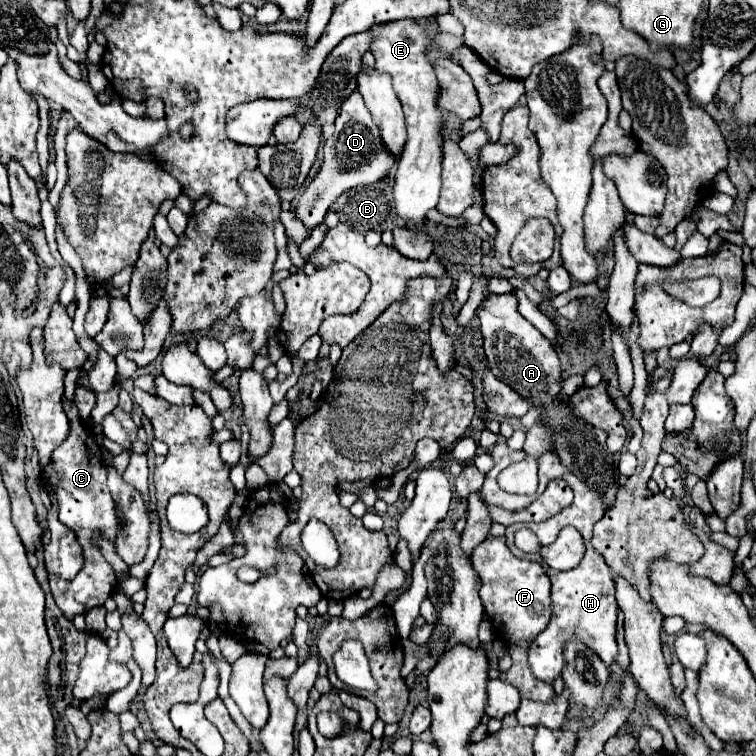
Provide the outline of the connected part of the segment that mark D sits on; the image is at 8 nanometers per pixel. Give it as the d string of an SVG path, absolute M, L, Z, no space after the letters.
M354 92L340 108L332 140L324 142L324 164L302 192L296 206L296 218L306 226L306 230L314 230L324 222L330 204L342 192L354 186L366 186L384 180L396 162L398 158L386 150L380 136L380 128L372 122L372 116L364 106L362 96Z

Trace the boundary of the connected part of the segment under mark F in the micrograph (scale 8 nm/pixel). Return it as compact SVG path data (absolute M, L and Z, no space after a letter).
M488 536L470 556L472 568L480 576L482 588L480 598L484 602L484 612L492 620L494 630L502 636L506 642L508 654L512 658L512 668L508 672L500 674L500 680L512 684L518 688L520 698L531 699L541 702L550 702L554 698L554 690L548 684L542 684L534 678L526 650L532 642L532 638L544 630L550 618L550 580L544 572L544 568L530 560L516 558L510 548L506 546L505 536Z

